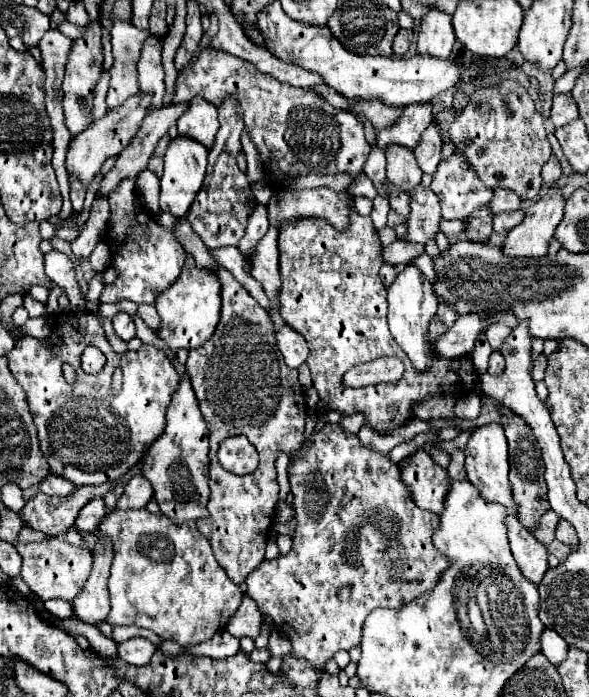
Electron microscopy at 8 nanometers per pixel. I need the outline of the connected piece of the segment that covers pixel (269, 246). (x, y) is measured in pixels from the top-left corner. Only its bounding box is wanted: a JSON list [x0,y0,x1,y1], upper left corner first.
[251,227,281,305]

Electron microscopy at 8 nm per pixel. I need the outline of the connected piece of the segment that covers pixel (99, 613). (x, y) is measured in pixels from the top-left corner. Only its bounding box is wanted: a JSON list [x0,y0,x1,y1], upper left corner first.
[73,539,113,623]

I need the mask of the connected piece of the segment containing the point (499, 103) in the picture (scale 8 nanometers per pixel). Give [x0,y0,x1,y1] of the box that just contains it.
[437,79,551,201]

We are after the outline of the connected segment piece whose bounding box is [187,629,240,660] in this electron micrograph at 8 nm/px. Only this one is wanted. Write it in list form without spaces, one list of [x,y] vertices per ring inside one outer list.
[[[221,629],[211,641],[205,641],[197,647],[187,647],[189,655],[205,656],[212,659],[226,659],[240,651],[240,640]]]

